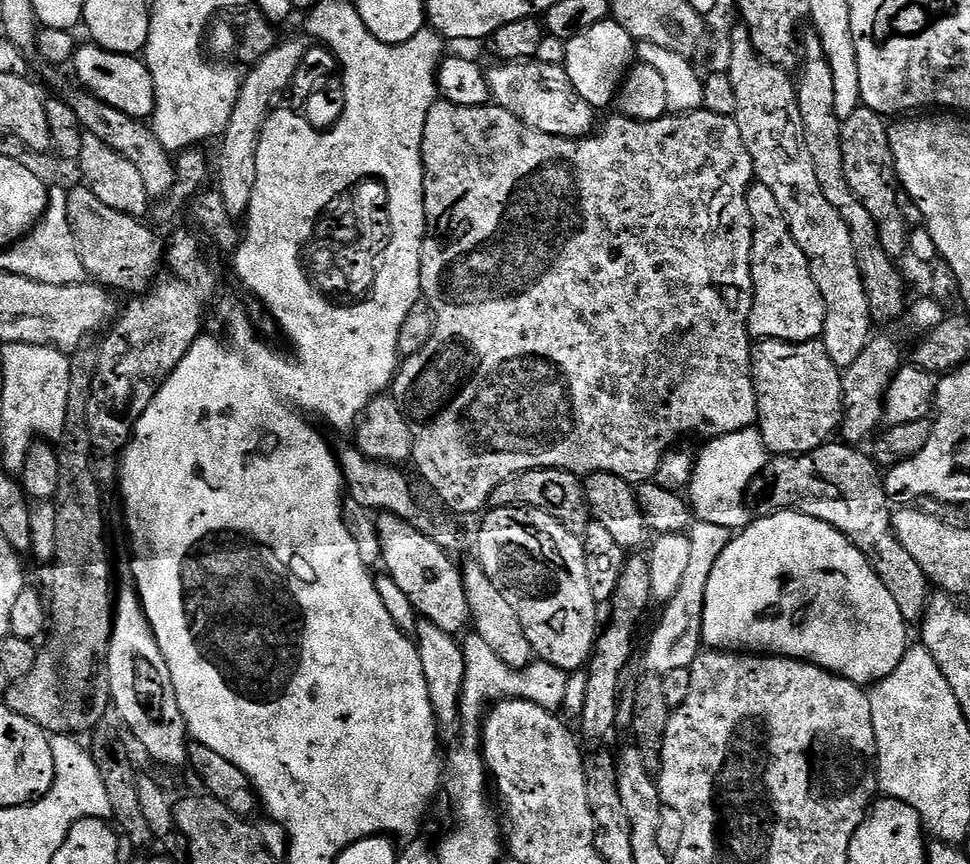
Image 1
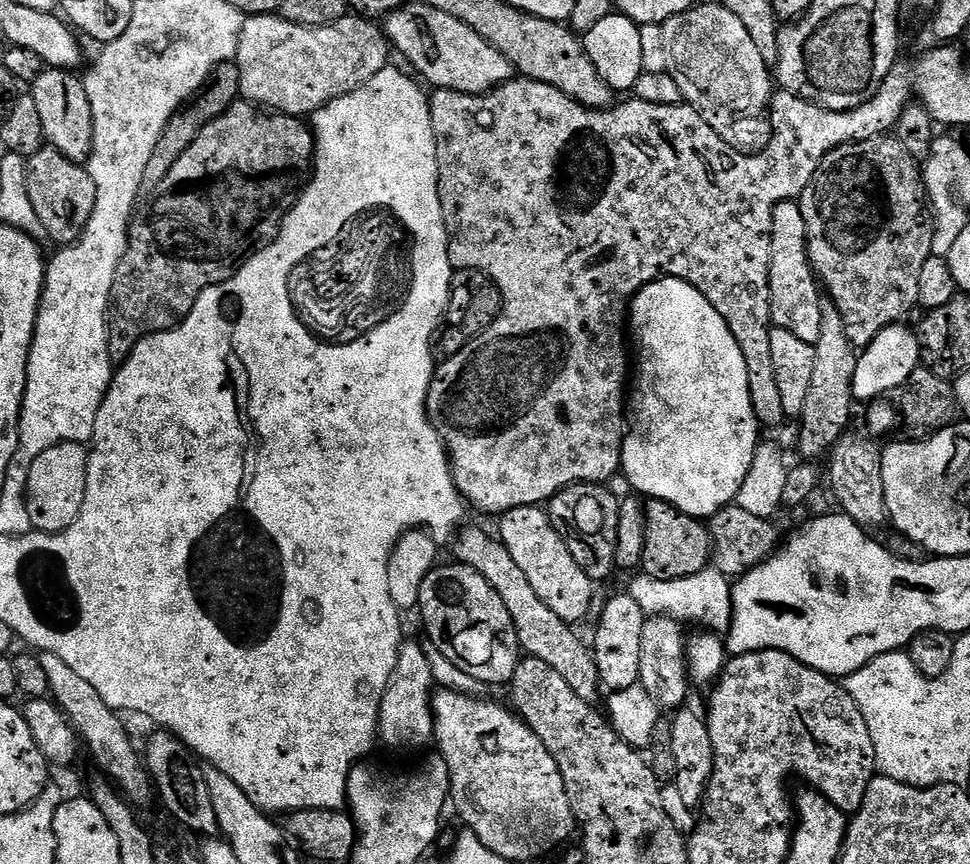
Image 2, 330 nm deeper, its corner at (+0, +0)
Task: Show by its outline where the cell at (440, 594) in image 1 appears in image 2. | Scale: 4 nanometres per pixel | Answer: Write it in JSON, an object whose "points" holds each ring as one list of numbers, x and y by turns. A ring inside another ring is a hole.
{"points":[[451,563,445,568,443,566,433,568,430,574,426,574,426,582,422,582,418,612,424,615,424,624,428,627,427,639,434,646,438,646,438,650,442,650,442,654,446,654,446,658,450,658,450,662,458,666,458,670,466,670,470,678,478,678,478,682,485,686,511,685,514,670,522,658,518,634,514,630,514,618,510,618,510,610,506,610,502,598,498,598,498,590,494,590,490,582,482,578,482,574,478,574,465,564]]}

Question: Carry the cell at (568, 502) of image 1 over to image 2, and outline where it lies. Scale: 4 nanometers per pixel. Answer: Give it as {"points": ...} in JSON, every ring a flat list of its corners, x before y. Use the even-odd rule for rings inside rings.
{"points":[[571,484,547,501,546,511,554,530,566,542,574,562,586,570,594,582,607,578,617,571,616,551,618,550,618,510,621,497,615,496,602,484]]}

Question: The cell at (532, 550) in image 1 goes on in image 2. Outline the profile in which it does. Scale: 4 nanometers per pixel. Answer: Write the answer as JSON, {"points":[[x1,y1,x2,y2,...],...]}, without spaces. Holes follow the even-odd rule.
{"points":[[522,506,503,513,499,520,498,538,525,572,530,586,534,586,534,594,538,594,538,598,558,614,558,618,567,624,579,625,579,620,592,608,594,581,582,566,578,566,578,562,574,562,574,554,570,554,558,530,554,530,547,511,540,506]]}

